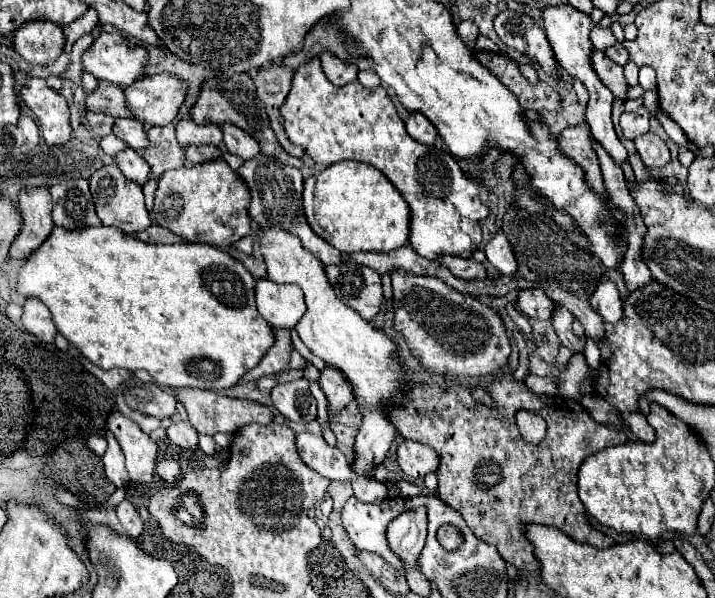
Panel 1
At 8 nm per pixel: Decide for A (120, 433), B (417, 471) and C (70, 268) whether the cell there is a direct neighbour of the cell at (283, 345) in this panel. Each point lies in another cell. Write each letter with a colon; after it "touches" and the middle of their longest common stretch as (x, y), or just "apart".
A: apart
B: apart
C: touches (261, 357)

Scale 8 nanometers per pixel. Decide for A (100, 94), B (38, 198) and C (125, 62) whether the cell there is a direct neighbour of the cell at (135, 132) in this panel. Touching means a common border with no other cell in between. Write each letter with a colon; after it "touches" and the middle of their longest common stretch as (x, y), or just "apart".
A: touches (123, 117)
B: apart
C: apart

